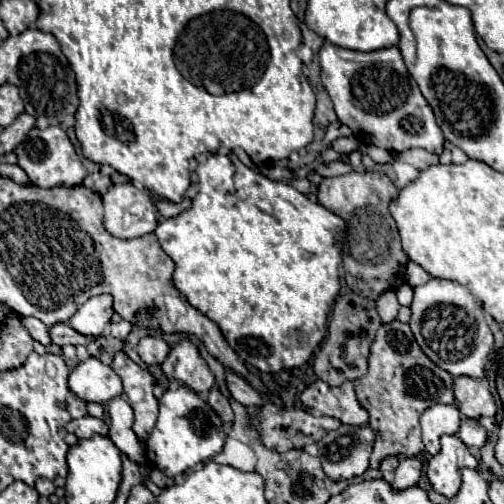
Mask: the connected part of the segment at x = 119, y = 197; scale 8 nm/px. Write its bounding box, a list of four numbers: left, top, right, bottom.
[103,183,159,239]

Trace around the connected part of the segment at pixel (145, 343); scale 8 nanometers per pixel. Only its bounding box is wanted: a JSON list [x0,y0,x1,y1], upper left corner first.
[135,337,171,363]

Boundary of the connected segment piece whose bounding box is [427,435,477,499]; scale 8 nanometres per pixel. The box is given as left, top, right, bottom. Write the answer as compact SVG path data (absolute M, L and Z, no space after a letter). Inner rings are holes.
M457 435L441 437L441 451L427 463L427 479L431 487L445 497L455 497L461 487L461 469L477 469L477 459Z

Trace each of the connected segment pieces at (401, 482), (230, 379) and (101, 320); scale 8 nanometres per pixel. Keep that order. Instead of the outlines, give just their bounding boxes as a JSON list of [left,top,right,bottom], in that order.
[[391,457,421,491],[225,371,265,407],[69,295,113,337]]

